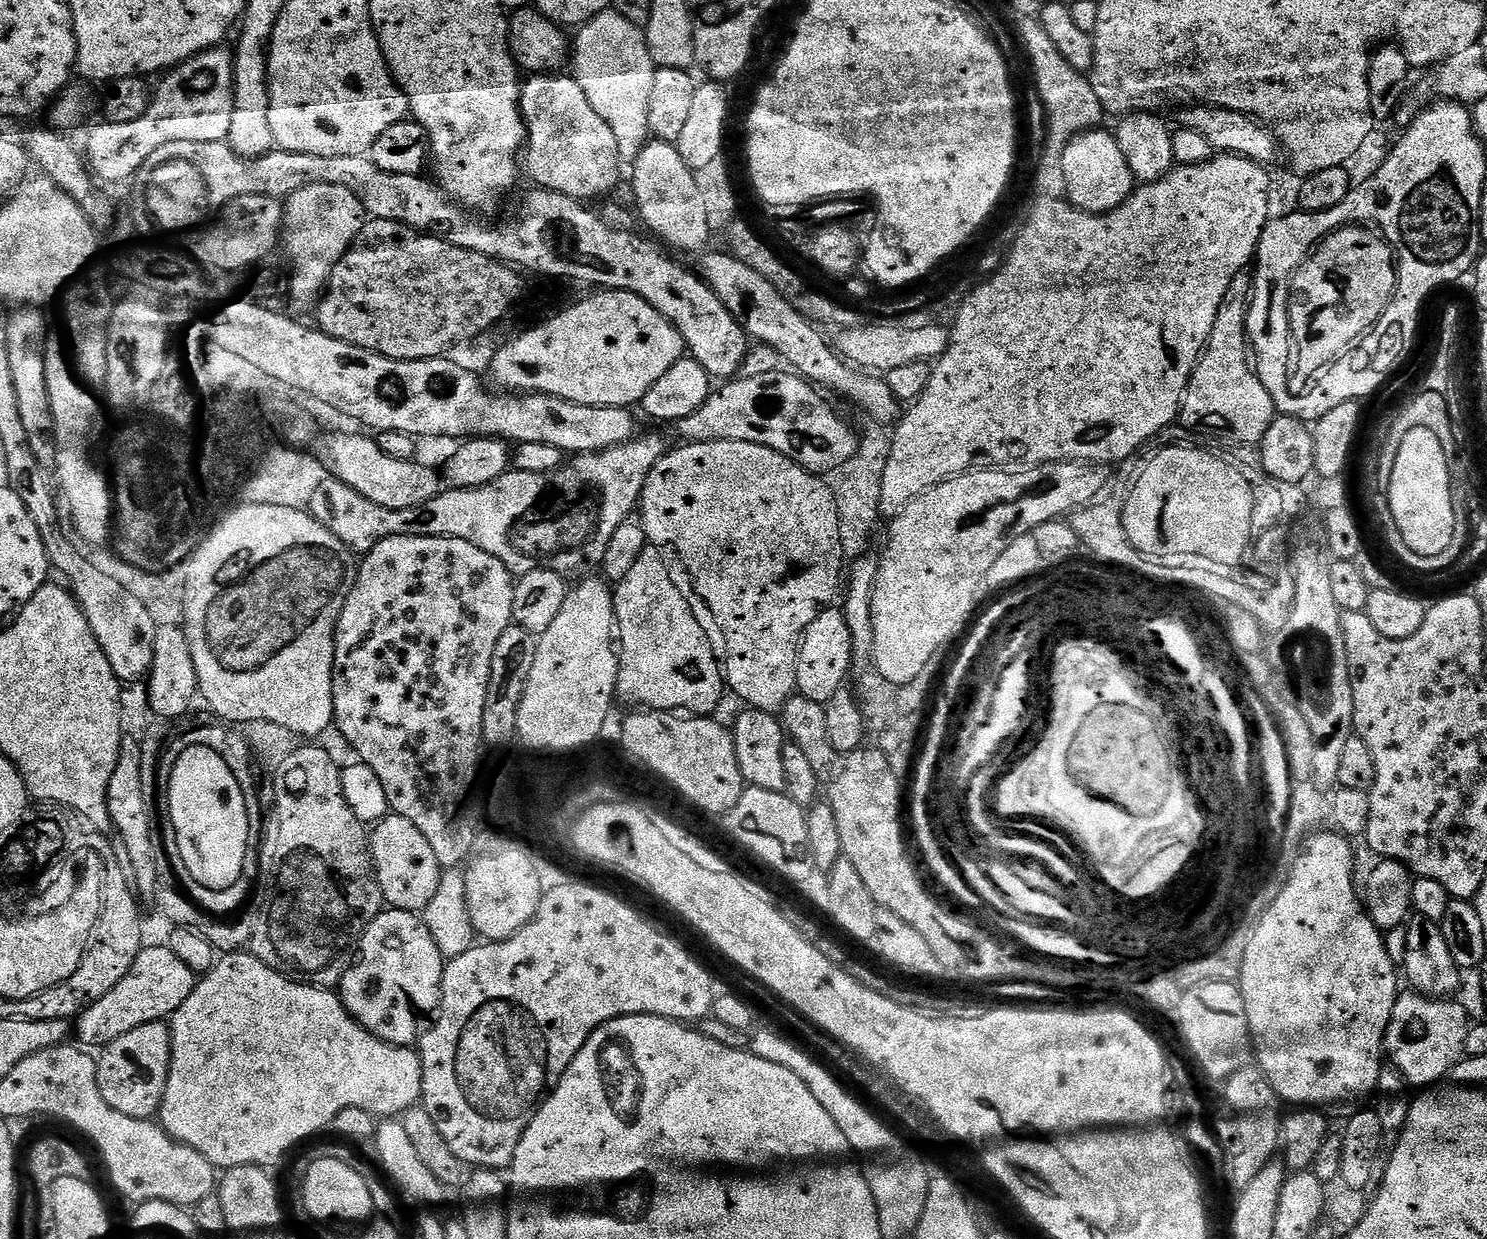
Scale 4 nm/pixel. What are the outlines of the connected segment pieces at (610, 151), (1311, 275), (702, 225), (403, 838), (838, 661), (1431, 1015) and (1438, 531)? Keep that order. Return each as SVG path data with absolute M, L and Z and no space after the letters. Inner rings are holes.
M532 74L523 81L520 89L520 112L528 125L528 138L522 164L526 169L526 176L533 180L533 185L547 188L550 192L561 192L581 202L593 202L599 196L614 191L620 180L622 163L617 138L601 115L590 106L590 101L578 82L571 75L560 75L564 74Z
M1365 227L1338 228L1316 245L1316 256L1304 264L1304 272L1296 276L1296 292L1292 292L1292 324L1296 324L1296 340L1300 340L1300 372L1304 376L1316 372L1348 340L1359 341L1364 324L1372 324L1380 316L1388 292L1396 292L1396 261L1388 260L1388 248Z
M653 139L642 150L636 163L631 165L630 172L632 172L632 192L636 195L635 211L642 224L653 232L651 235L657 241L665 240L660 242L669 249L703 253L709 247L708 239L710 239L706 203L701 191L698 190L695 172L690 166L686 166L686 162L682 162L682 154L678 154L676 145Z
M389 814L375 825L370 843L372 862L385 901L404 912L423 913L438 890L442 869L434 850L430 850L430 842L422 838L422 830L418 830L414 822L406 822L406 818Z
M829 606L820 609L818 618L810 622L800 640L800 649L796 659L796 692L810 698L810 702L826 705L840 688L849 683L848 671L853 671L852 639L850 626L846 626L846 618L839 607Z
M1404 990L1394 1002L1394 1014L1384 1035L1384 1050L1387 1059L1392 1059L1391 1067L1404 1077L1407 1085L1416 1090L1427 1090L1439 1085L1465 1059L1469 1027L1468 1015L1459 999L1433 1000L1420 992Z
M1408 429L1398 449L1394 474L1390 477L1390 486L1386 491L1390 514L1398 526L1398 534L1402 534L1402 542L1406 542L1414 554L1442 554L1442 550L1453 541L1454 509L1450 469L1434 430Z

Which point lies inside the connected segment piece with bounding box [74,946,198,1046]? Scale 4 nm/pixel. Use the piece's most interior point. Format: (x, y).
(154, 988)

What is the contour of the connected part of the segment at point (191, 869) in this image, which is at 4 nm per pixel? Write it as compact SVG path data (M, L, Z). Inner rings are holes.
M193 744L185 747L180 753L178 762L172 768L170 779L176 783L176 844L180 847L180 856L184 859L184 864L188 867L186 870L188 876L196 876L200 887L209 888L215 892L228 892L234 882L238 882L238 878L242 874L242 866L246 862L246 846L248 845L248 819L246 818L246 802L242 790L238 790L238 782L236 775L230 770L227 760L220 755L219 752L204 748L200 744Z

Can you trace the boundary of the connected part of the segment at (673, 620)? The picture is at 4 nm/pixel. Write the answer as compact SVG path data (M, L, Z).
M655 546L644 548L638 558L638 562L634 562L630 574L626 574L626 578L622 578L622 582L615 585L614 599L616 602L616 627L618 629L618 659L620 661L620 673L616 679L616 694L621 701L624 699L626 703L636 704L632 706L639 706L644 710L655 710L657 712L683 710L688 714L707 717L709 714L715 713L712 711L719 706L724 692L726 696L726 681L722 671L722 660L721 657L716 657L716 652L712 649L712 640L708 637L707 630L700 625L700 620L692 613L692 608L688 605L687 598L684 597L683 592L676 586L676 580L672 577L672 572L668 569L664 556L665 553Z

